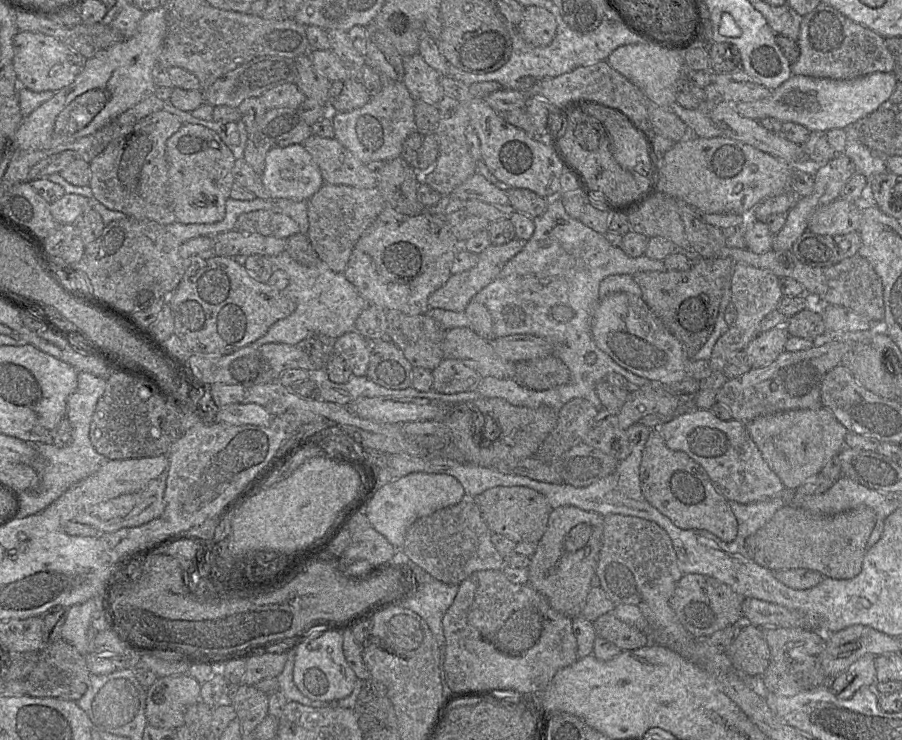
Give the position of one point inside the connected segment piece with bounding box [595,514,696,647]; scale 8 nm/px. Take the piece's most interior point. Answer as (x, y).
(637, 564)

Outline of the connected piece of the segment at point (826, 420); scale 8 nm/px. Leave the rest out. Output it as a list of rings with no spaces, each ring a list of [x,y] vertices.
[[[825,407],[797,409],[760,416],[746,424],[763,459],[777,474],[786,490],[795,491],[819,474],[826,463],[845,446],[848,430]]]

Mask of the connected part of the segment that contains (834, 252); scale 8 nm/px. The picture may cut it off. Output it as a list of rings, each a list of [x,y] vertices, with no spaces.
[[[806,230],[794,242],[791,252],[803,264],[826,267],[858,254],[861,246],[859,231],[843,235],[820,235]]]

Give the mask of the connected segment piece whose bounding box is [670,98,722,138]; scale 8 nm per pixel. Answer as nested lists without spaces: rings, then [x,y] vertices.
[[[722,100],[699,101],[695,109],[686,109],[674,102],[670,109],[691,129],[694,136],[702,138],[714,138],[721,136],[721,131],[710,119],[711,109]]]

